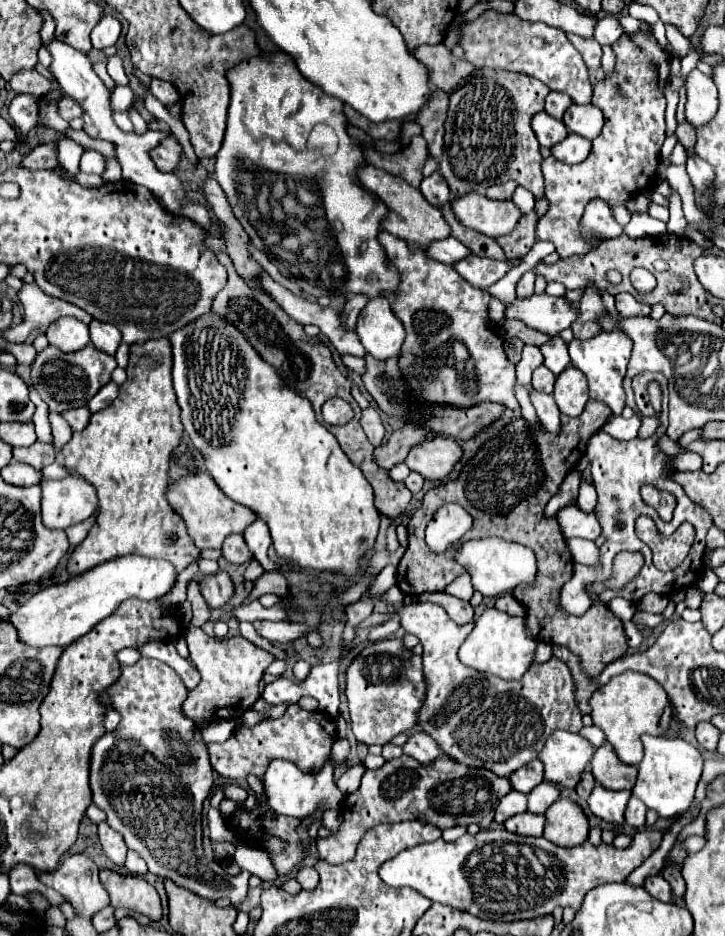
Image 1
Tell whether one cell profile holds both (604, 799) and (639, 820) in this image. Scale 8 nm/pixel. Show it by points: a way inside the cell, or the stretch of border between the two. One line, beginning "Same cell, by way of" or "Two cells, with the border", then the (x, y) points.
Two cells, with the border (625, 826), (626, 821), (624, 814), (627, 808), (627, 803), (630, 801), (630, 798), (632, 796)

